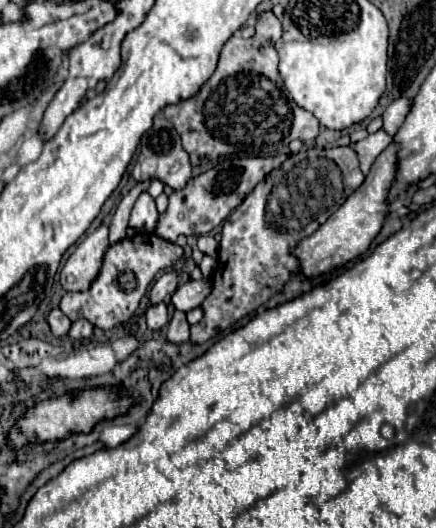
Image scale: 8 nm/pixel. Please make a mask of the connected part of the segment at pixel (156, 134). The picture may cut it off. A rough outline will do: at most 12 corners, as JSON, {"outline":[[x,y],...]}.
{"outline":[[162,113],[140,139],[136,181],[182,189],[192,177],[180,135]]}

